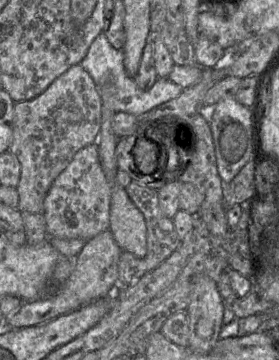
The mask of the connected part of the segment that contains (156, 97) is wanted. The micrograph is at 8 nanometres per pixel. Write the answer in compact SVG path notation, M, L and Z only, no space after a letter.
M104 33L98 35L88 50L87 55L79 64L93 79L102 100L102 106L115 113L124 112L140 116L156 106L175 99L181 95L183 88L168 78L158 78L148 91L141 90L135 79L127 75L124 67L123 50L115 49Z

